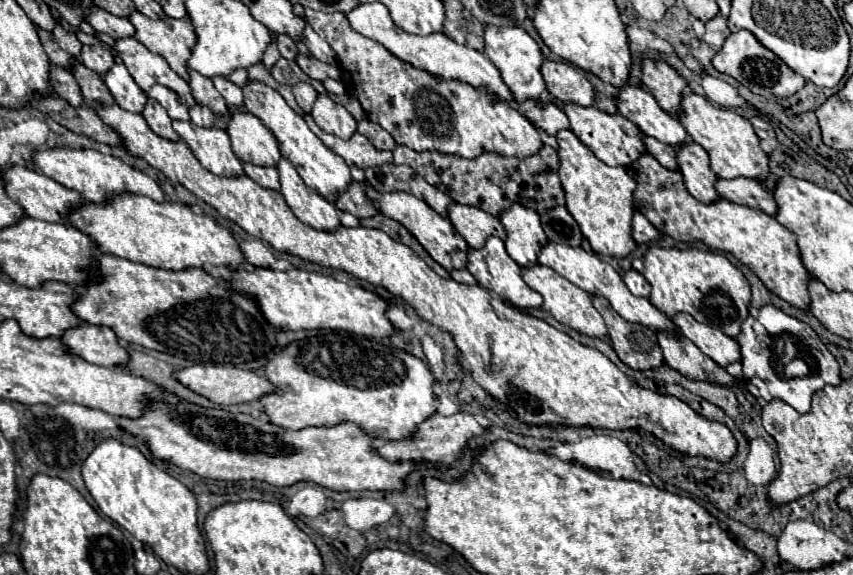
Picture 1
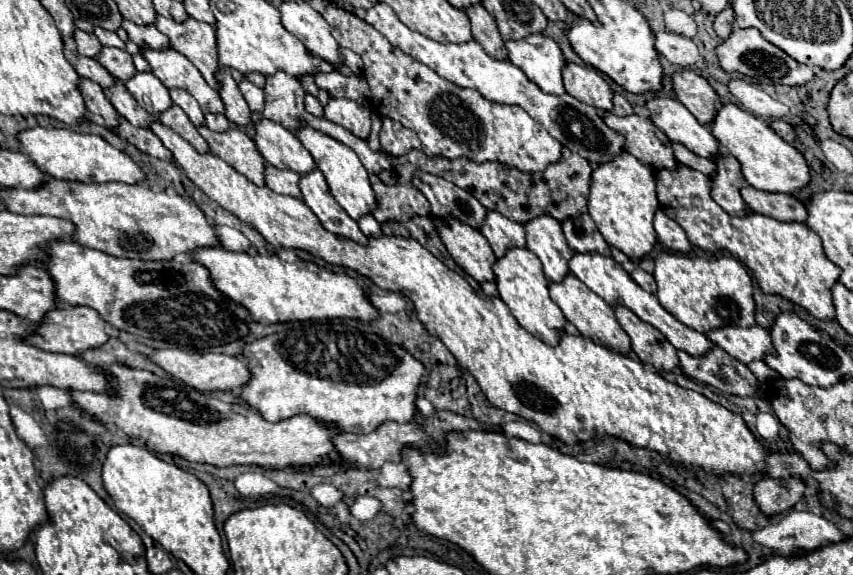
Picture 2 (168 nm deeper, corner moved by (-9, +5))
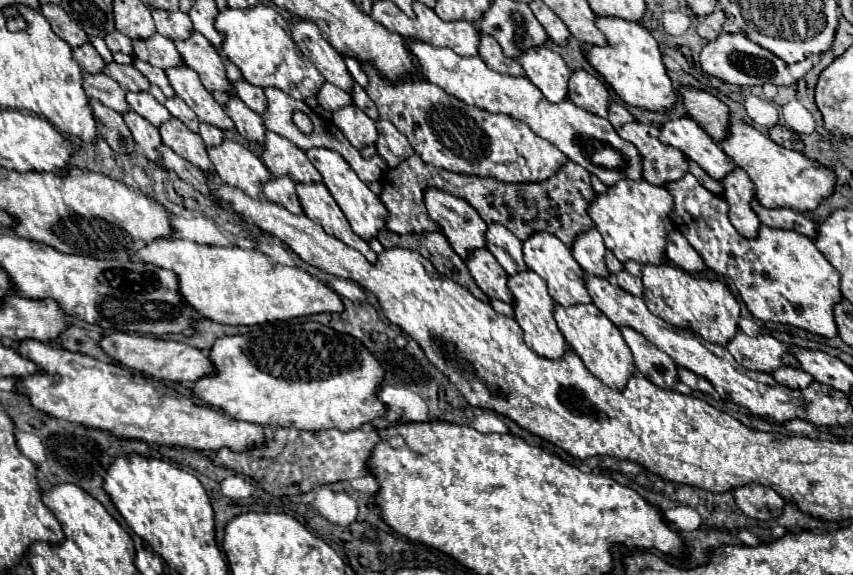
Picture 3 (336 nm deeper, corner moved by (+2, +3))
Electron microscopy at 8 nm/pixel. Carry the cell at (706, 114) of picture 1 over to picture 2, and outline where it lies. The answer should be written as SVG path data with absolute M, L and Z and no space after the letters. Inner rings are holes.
M724 104L718 108L718 114L714 122L710 124L710 130L714 138L742 164L742 174L746 182L758 190L764 192L782 192L782 194L796 194L810 182L810 168L806 164L806 158L800 150L796 150L792 144L782 140L768 122L756 118L754 114L734 106Z

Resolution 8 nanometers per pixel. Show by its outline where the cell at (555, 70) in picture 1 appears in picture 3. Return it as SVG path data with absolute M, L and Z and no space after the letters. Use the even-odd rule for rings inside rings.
M575 70L569 78L569 92L567 98L597 116L607 116L607 106L609 106L609 92L601 80L595 76L587 74L585 70Z

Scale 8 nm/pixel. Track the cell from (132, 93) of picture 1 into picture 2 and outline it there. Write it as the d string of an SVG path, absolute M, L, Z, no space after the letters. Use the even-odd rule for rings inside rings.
M138 72L124 86L136 98L136 102L142 108L146 108L154 118L158 118L164 110L168 110L172 106L168 88L150 72Z

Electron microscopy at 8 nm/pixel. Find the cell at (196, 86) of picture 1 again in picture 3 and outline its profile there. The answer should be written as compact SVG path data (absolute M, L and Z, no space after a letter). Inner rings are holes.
M231 96L227 100L227 104L223 106L227 116L235 122L235 130L247 138L247 140L255 140L255 142L263 142L265 138L265 126L259 114L255 114L253 110L249 110L237 96Z

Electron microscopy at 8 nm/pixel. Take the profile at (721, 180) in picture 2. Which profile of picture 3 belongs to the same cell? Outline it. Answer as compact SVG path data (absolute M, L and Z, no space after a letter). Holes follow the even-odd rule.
M735 168L721 180L725 192L723 198L729 204L729 220L743 236L755 236L759 228L757 214L749 208L749 200L753 200L753 184L745 170Z

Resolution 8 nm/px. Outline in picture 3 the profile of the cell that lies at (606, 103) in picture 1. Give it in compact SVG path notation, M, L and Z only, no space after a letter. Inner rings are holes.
M611 102L611 104L609 104L607 120L613 124L613 128L621 128L623 124L633 122L635 118L627 112L627 108L625 108L625 106L621 106L621 104L617 104L617 102Z

